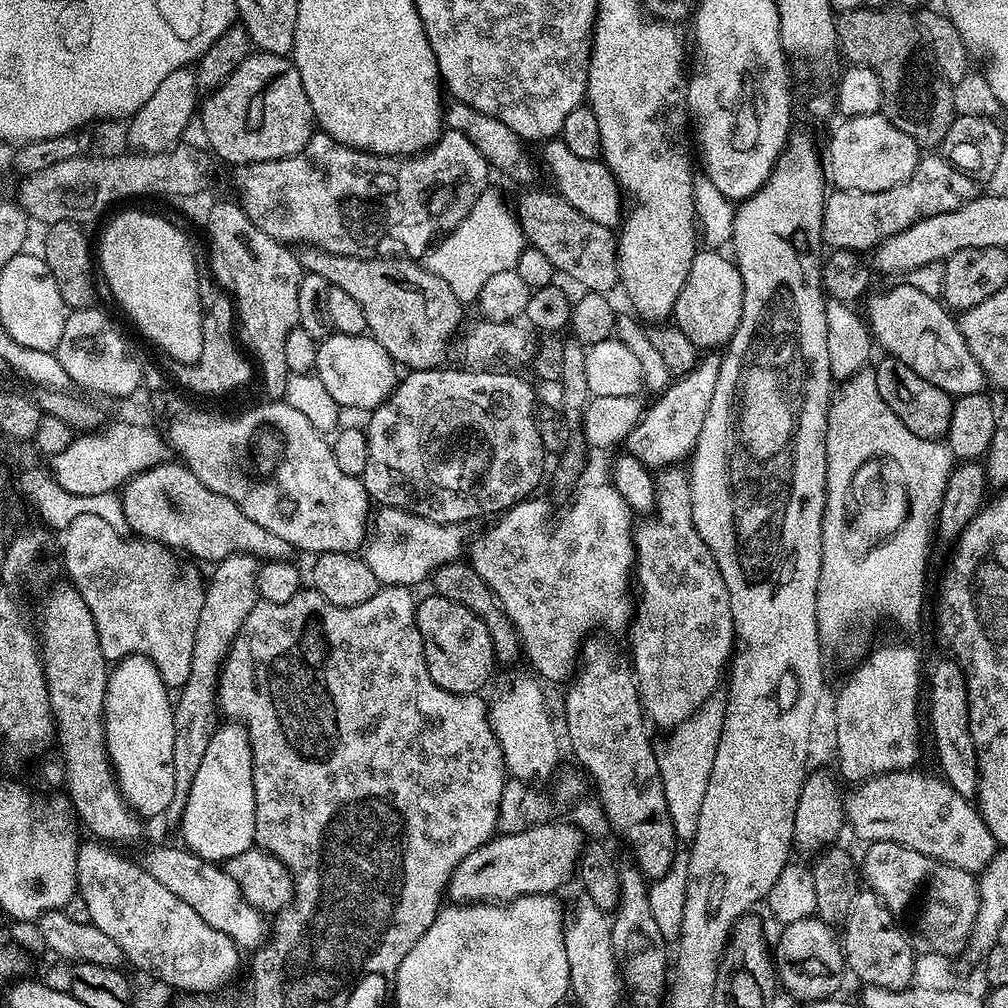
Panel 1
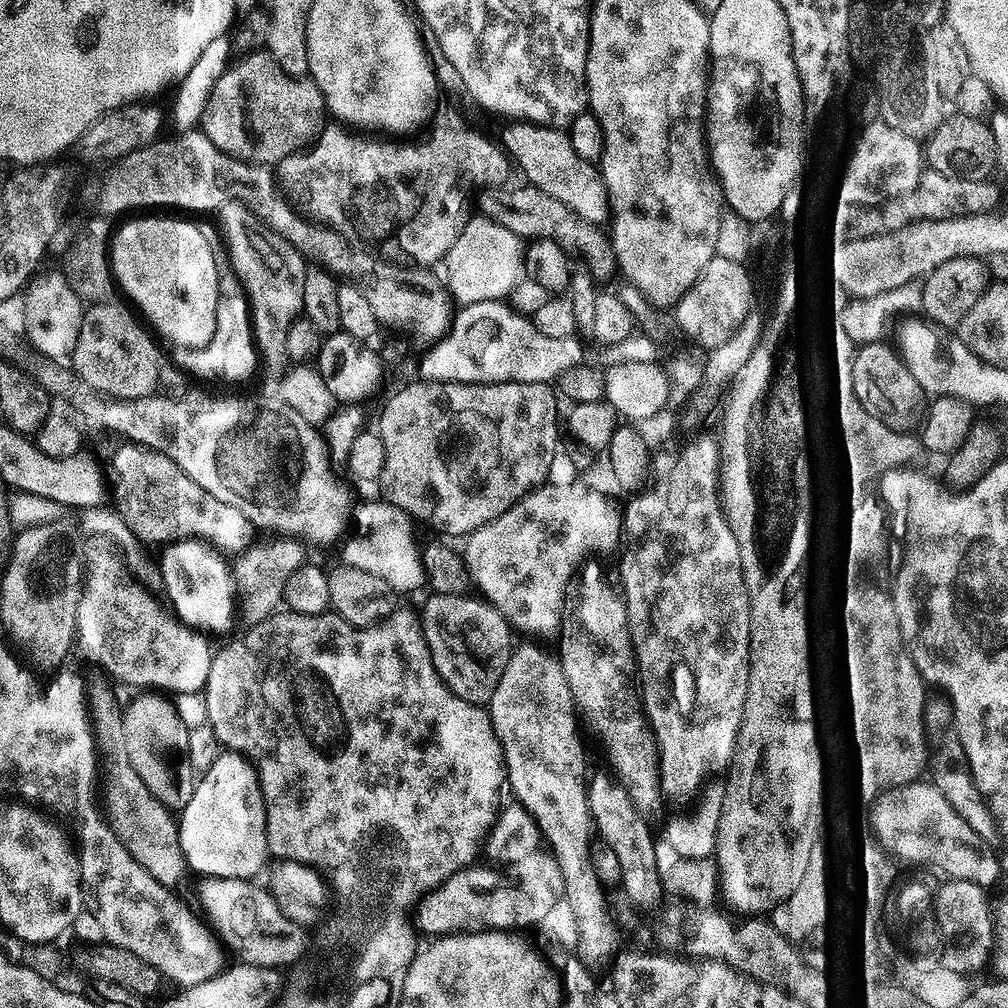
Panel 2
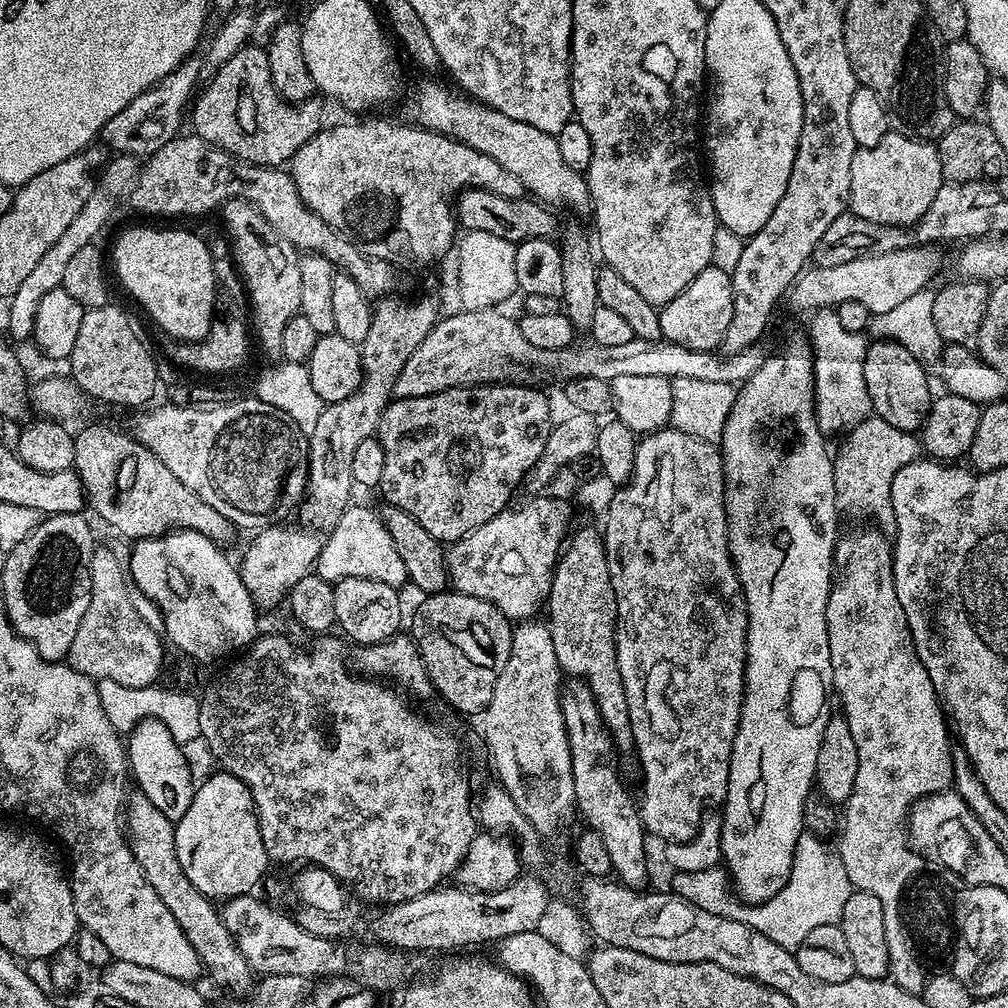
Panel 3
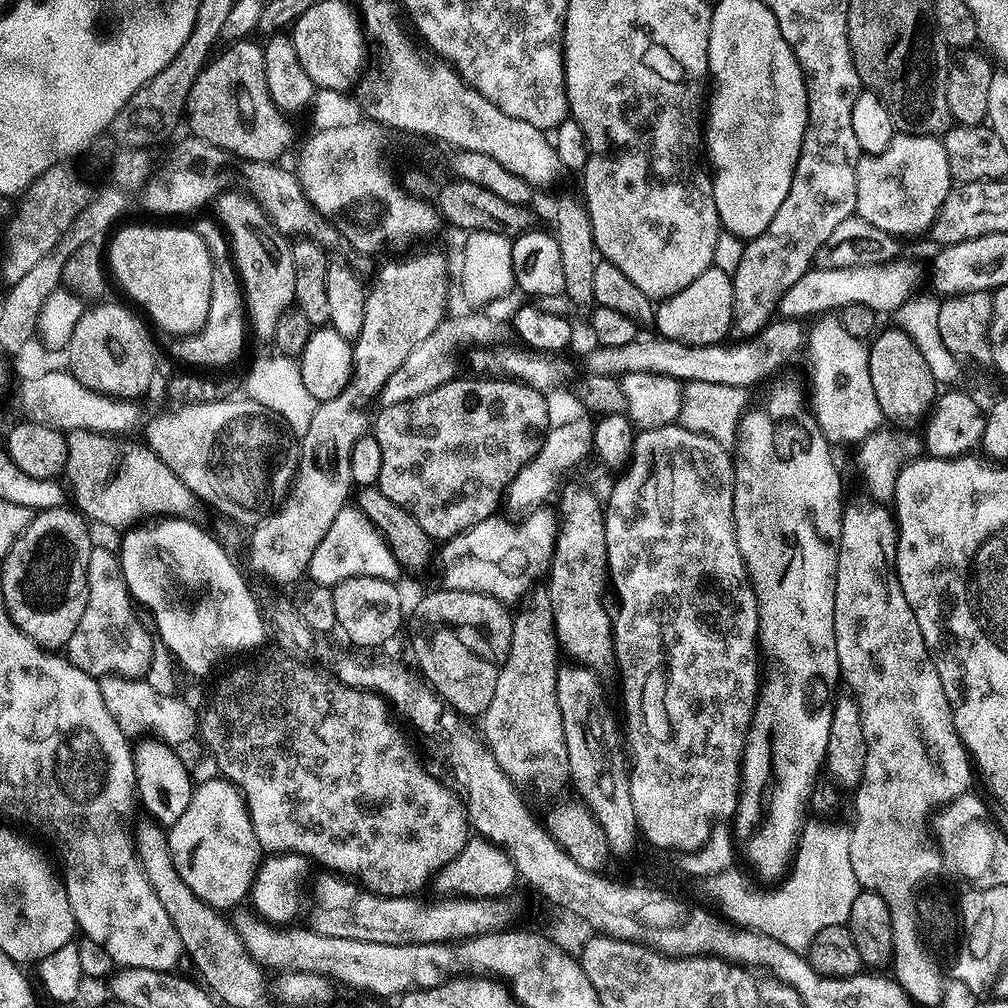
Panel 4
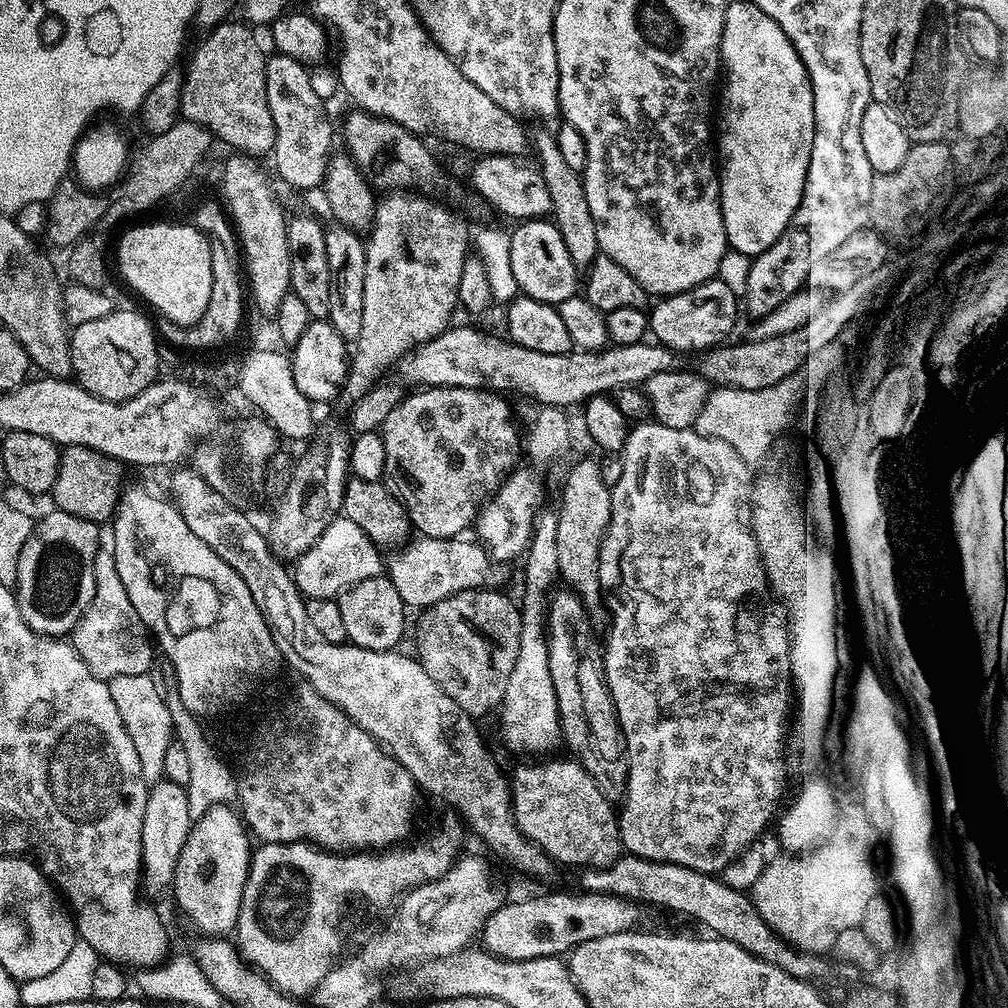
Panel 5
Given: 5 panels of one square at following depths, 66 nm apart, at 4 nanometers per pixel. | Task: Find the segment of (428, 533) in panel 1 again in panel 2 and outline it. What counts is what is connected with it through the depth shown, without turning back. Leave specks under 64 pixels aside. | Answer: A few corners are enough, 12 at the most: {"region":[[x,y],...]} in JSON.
{"region":[[383,498],[354,508],[343,563],[393,593],[423,589],[412,517]]}

